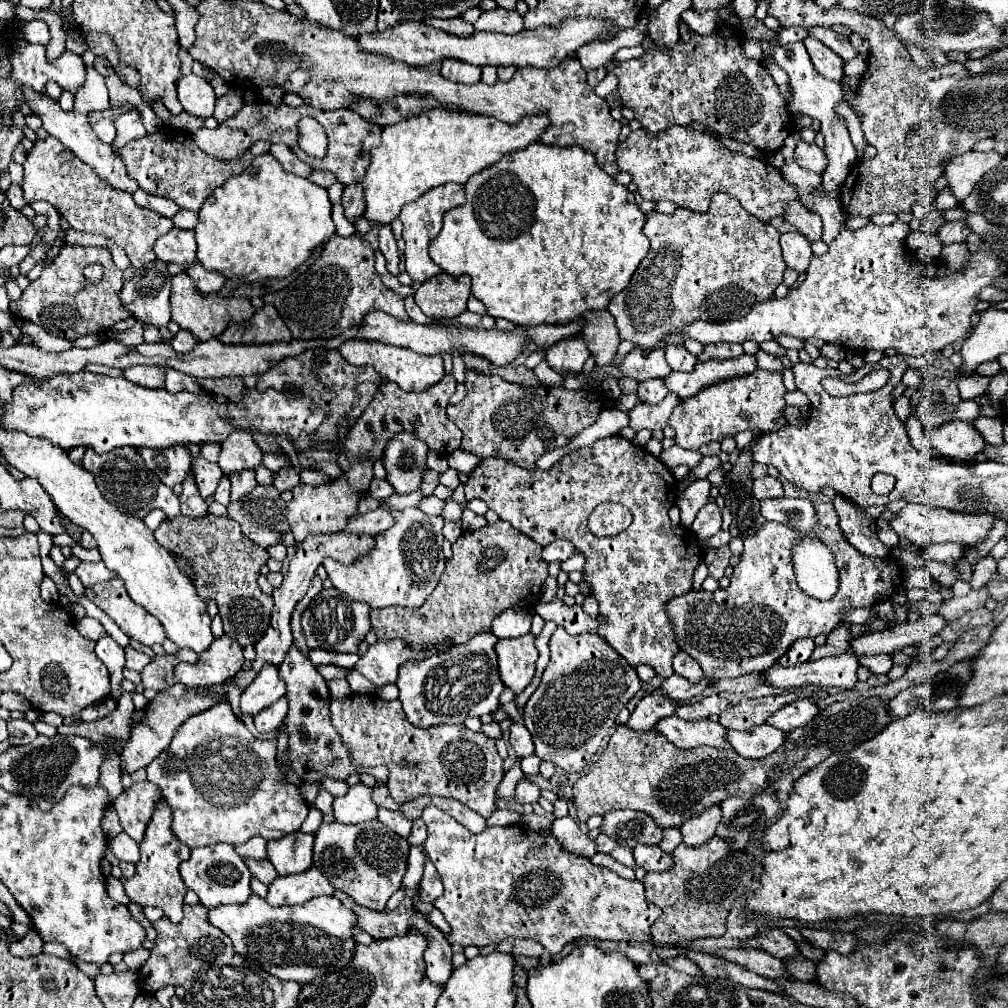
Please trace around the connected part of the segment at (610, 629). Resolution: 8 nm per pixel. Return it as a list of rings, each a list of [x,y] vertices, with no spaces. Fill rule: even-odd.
[[[620,434],[596,440],[588,448],[580,448],[570,456],[564,456],[550,470],[524,470],[512,462],[500,458],[484,458],[470,474],[464,484],[466,500],[480,498],[488,504],[490,510],[498,514],[500,520],[508,520],[516,530],[530,536],[536,544],[546,546],[554,540],[570,540],[578,554],[586,556],[586,566],[582,580],[588,584],[590,594],[598,600],[600,606],[600,628],[596,630],[628,664],[634,668],[648,664],[656,670],[658,676],[672,676],[672,656],[680,650],[676,636],[672,632],[672,622],[668,620],[664,604],[670,598],[686,594],[692,590],[692,576],[698,568],[704,552],[698,546],[698,538],[690,528],[674,524],[668,518],[668,510],[676,502],[678,482],[672,472],[654,458],[648,450],[634,446],[630,440]],[[600,502],[618,502],[626,506],[634,520],[628,530],[612,538],[596,538],[588,532],[588,516]]]

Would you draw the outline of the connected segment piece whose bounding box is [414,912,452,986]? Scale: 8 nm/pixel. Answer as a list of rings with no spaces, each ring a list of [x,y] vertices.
[[[420,912],[414,914],[414,928],[420,930],[428,938],[428,946],[424,950],[426,976],[428,976],[428,980],[432,980],[432,984],[442,986],[452,974],[452,966],[450,966],[452,950],[450,950],[450,944],[444,938],[444,934],[438,928],[434,928],[426,920],[426,916],[420,914]]]

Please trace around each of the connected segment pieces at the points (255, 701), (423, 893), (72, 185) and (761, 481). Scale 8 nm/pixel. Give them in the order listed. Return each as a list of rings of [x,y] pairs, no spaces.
[[[266,664],[242,694],[240,708],[244,714],[256,716],[260,710],[272,706],[284,694],[286,694],[284,682],[278,676],[278,668],[272,664]]]
[[[426,858],[426,862],[424,862],[424,876],[422,876],[420,884],[418,884],[416,898],[422,900],[422,902],[434,902],[442,892],[444,892],[442,880],[440,880],[440,876],[438,876],[432,860]]]
[[[56,138],[38,140],[28,152],[24,162],[24,200],[28,204],[36,200],[46,200],[70,222],[74,230],[84,230],[90,234],[102,234],[112,238],[120,248],[124,248],[134,268],[140,268],[156,260],[152,250],[154,242],[174,228],[172,220],[160,216],[158,212],[136,206],[132,194],[118,192],[100,180],[92,168],[88,168],[80,158],[76,158],[68,148],[64,148]]]
[[[762,476],[758,480],[754,480],[754,496],[758,500],[766,500],[766,498],[782,498],[784,492],[782,492],[782,484],[778,478],[772,478],[772,476]]]

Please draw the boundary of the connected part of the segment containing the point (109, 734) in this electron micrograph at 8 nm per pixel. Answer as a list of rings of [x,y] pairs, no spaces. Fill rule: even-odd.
[[[124,692],[118,708],[108,714],[106,718],[100,718],[96,722],[82,722],[82,724],[62,724],[58,726],[58,732],[64,736],[84,736],[92,740],[94,744],[110,744],[110,740],[116,742],[126,742],[130,738],[130,722],[132,722],[132,712],[134,712],[134,702],[132,694]]]

